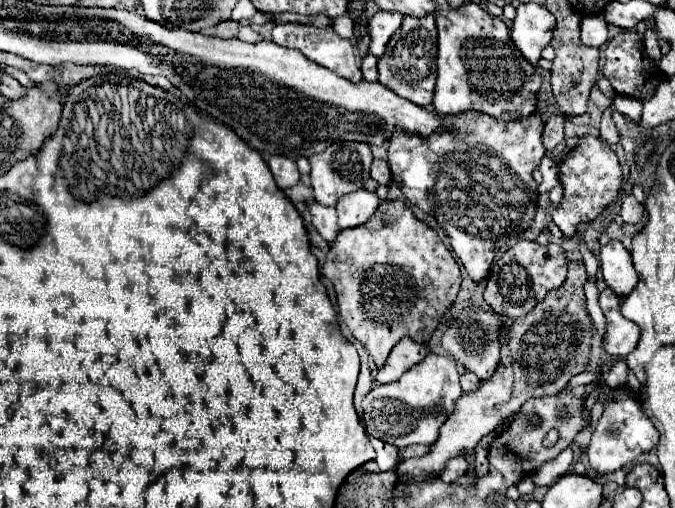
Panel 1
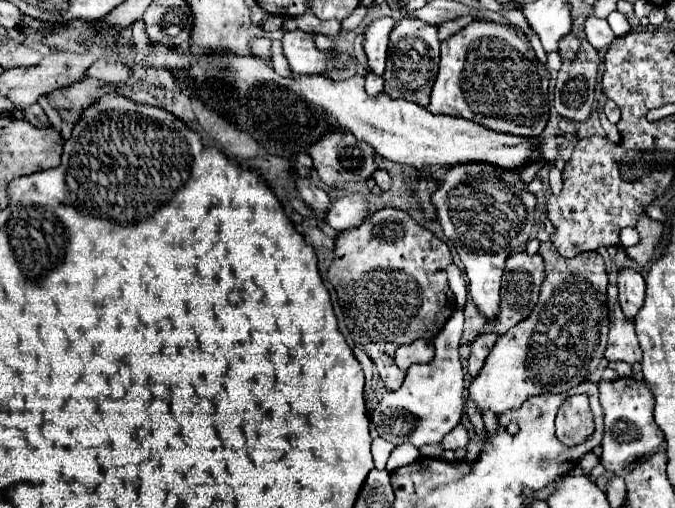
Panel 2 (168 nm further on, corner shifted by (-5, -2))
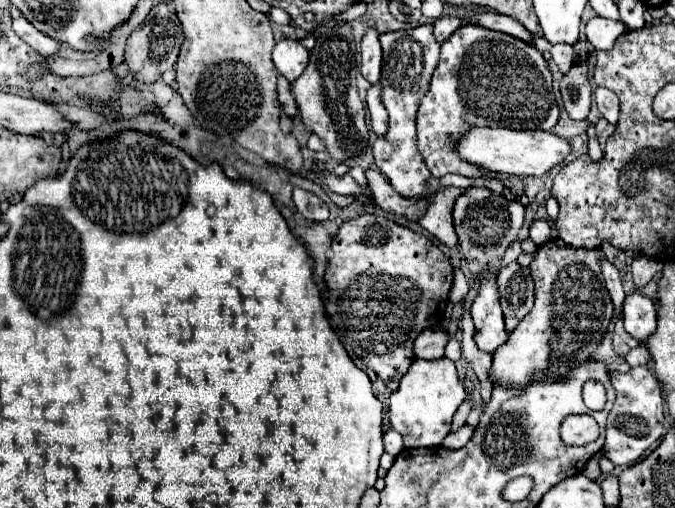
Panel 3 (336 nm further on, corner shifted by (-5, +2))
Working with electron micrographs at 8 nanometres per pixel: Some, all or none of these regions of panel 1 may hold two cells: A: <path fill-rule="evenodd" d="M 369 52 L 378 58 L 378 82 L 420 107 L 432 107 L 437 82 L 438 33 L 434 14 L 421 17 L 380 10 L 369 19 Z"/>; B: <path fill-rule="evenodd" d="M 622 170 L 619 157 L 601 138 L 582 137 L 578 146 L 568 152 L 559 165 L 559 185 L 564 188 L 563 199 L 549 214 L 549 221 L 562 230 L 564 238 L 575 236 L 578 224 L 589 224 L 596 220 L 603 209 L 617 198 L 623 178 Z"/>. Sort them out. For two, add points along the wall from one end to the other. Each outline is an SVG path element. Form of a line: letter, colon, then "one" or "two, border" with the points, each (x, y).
A: two, border (405, 16), (387, 41), (383, 52), (378, 58)
B: one

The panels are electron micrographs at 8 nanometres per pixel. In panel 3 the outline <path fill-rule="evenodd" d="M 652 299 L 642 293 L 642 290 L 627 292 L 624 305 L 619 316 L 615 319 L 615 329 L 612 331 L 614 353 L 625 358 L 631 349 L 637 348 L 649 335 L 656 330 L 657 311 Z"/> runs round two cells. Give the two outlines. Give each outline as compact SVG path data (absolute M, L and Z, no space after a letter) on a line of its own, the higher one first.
M631 290L626 294L621 310L624 328L629 334L632 334L632 337L635 337L635 339L638 339L641 343L656 330L657 311L655 307L654 301L649 299L647 295L644 295L642 290Z
M622 312L618 313L619 316L615 319L615 329L612 331L613 336L613 349L614 353L625 358L625 355L631 351L631 349L637 348L641 342L624 328L624 322Z

